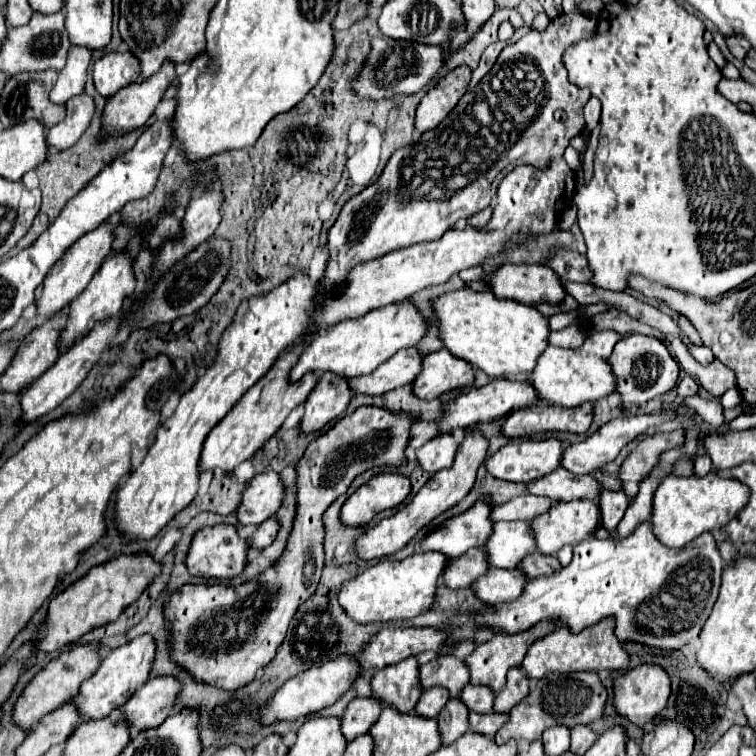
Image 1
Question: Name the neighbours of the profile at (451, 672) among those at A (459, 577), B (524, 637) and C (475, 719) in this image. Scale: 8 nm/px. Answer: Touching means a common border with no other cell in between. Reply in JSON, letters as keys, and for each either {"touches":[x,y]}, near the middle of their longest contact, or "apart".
{"A":"apart","B":{"touches":[468,670]},"C":"apart"}

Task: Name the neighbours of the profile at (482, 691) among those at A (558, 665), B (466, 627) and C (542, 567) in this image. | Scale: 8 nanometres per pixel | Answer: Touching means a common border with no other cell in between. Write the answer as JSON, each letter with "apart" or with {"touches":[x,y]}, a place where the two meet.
{"A":"apart","B":"apart","C":"apart"}

